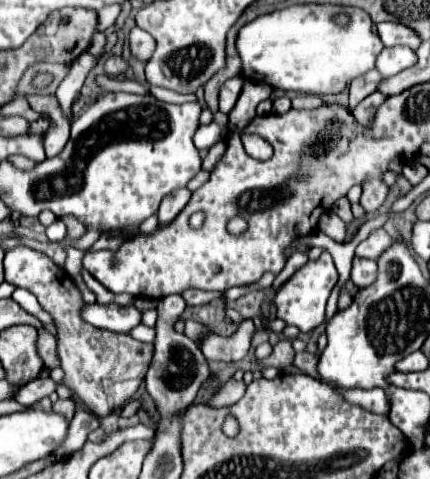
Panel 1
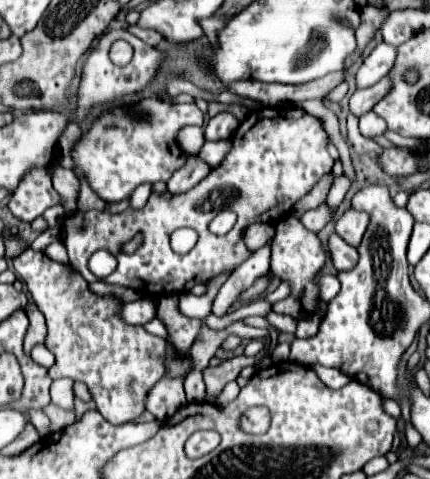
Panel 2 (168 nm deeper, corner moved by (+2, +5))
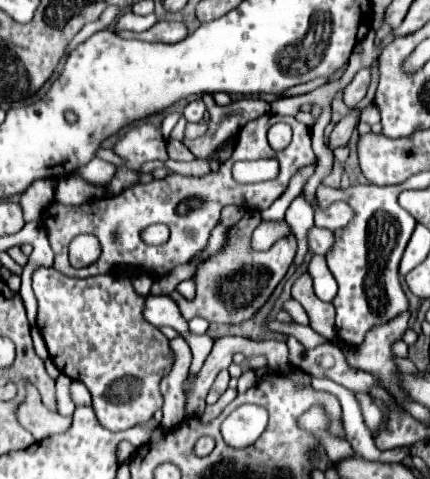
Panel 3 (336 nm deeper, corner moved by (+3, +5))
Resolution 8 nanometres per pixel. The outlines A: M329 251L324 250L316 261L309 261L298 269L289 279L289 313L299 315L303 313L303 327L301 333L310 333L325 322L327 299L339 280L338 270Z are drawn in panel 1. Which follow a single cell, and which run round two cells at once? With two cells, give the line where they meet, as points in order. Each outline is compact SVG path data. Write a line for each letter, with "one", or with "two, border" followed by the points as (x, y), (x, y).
A: one

